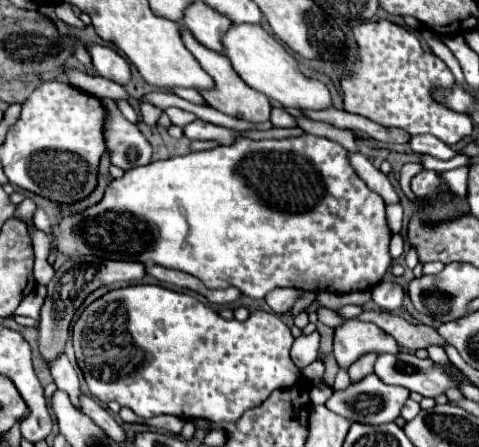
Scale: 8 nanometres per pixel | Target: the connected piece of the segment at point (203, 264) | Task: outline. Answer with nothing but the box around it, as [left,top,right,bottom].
[48,133,394,299]

